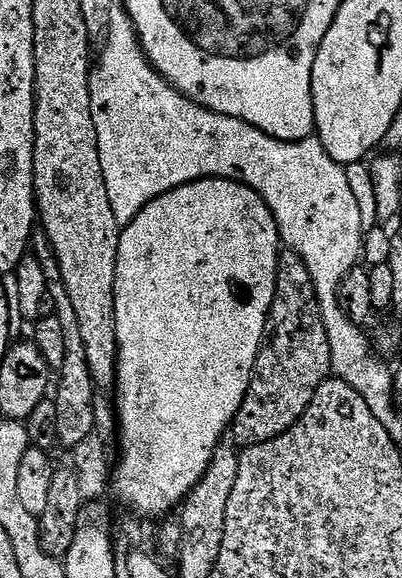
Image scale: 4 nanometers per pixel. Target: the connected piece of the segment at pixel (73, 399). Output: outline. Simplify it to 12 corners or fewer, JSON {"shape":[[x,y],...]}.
{"shape":[[34,234],[67,359],[55,381],[58,442],[74,447],[95,426],[99,390],[57,256]]}

